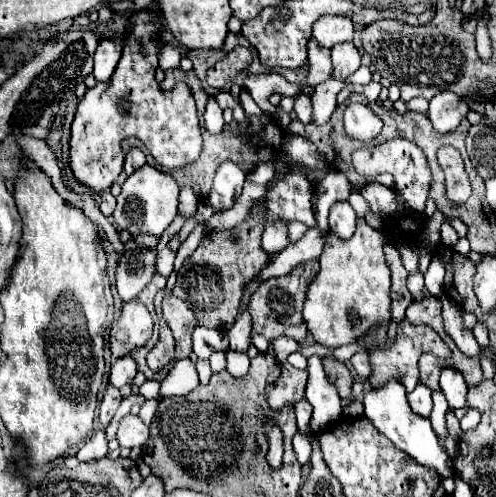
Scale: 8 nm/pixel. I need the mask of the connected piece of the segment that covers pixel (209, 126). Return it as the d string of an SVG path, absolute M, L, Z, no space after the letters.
M214 98L208 100L206 104L206 114L204 114L204 126L208 132L218 134L224 128L224 120L222 120L222 108L218 106L218 102Z

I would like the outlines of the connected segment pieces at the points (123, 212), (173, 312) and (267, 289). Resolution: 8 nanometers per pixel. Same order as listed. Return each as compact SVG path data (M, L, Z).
M144 166L140 170L136 170L132 176L126 178L126 182L122 184L122 192L116 198L116 210L112 214L114 222L118 222L120 230L128 230L130 236L138 236L138 234L152 234L152 236L162 236L162 232L172 224L176 212L178 212L178 184L176 180L154 168L154 166Z
M170 294L162 302L162 316L174 334L176 343L174 359L188 358L188 354L192 352L190 338L192 338L192 330L196 326L194 314L182 300L178 300L176 296Z
M310 260L310 262L296 266L286 276L266 280L260 286L260 290L254 294L252 304L250 304L250 312L252 312L252 320L254 320L252 334L260 332L268 340L274 340L278 336L288 336L288 338L294 338L296 342L302 342L308 334L306 322L302 318L302 304L304 304L306 290L316 274L318 274L318 260Z

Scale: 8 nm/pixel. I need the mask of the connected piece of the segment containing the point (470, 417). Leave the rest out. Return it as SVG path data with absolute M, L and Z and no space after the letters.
M466 403L466 414L460 419L460 425L464 432L474 429L480 422L480 413Z

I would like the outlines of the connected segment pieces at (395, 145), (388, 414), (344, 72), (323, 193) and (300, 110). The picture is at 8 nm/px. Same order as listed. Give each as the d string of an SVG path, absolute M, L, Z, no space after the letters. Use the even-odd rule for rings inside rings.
M398 138L398 140L388 140L382 144L376 144L376 146L364 146L352 154L352 164L354 164L356 172L364 178L374 178L384 172L392 174L396 178L396 190L406 198L408 206L418 212L424 210L424 202L430 192L432 172L430 172L430 166L426 162L424 152L414 142Z
M390 380L390 384L386 384L386 388L366 392L364 406L366 406L366 418L376 426L376 430L380 434L384 434L386 438L390 438L412 460L434 470L440 480L450 478L454 474L452 460L446 454L446 450L440 446L438 436L430 426L430 420L422 418L422 416L414 416L414 412L410 412L410 404L406 400L406 388L402 388L402 384L398 384L398 380Z
M344 42L332 48L332 66L334 74L332 78L336 80L348 80L360 66L360 52L352 42Z
M330 170L326 174L326 178L320 184L316 184L314 212L316 212L318 228L326 230L326 218L328 218L330 206L340 200L348 200L350 192L352 192L352 184L348 182L348 178L342 172L334 172L334 170Z
M304 94L296 96L294 112L296 112L296 116L300 118L300 122L302 122L302 124L312 122L312 100L310 100L310 96L304 96Z

